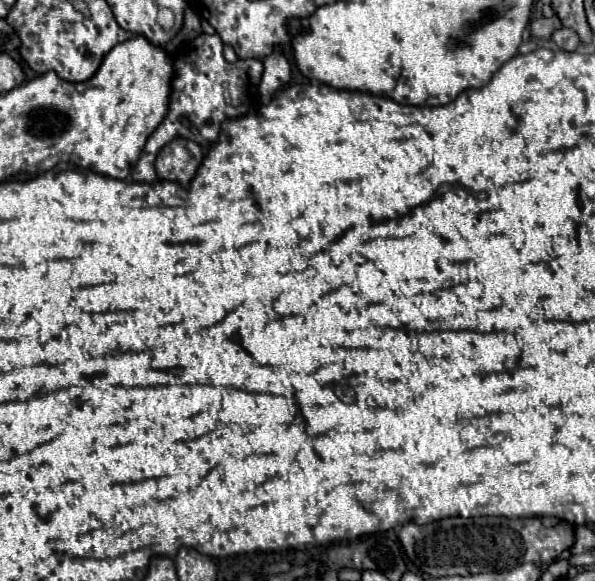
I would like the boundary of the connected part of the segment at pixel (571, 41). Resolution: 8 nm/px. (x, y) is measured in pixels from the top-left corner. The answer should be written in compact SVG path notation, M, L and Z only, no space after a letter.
M559 28L559 30L555 30L555 32L551 34L551 38L549 38L549 40L551 40L551 42L555 42L557 46L563 46L567 52L577 50L577 46L579 46L577 34L575 34L573 30L569 30L569 28Z

